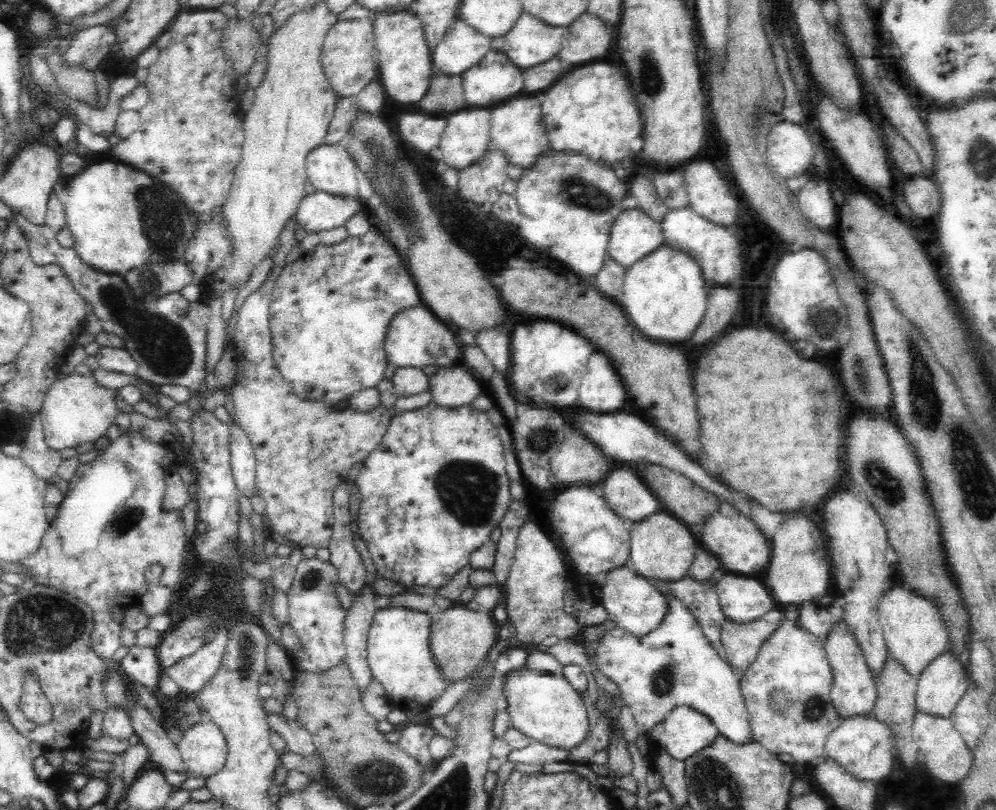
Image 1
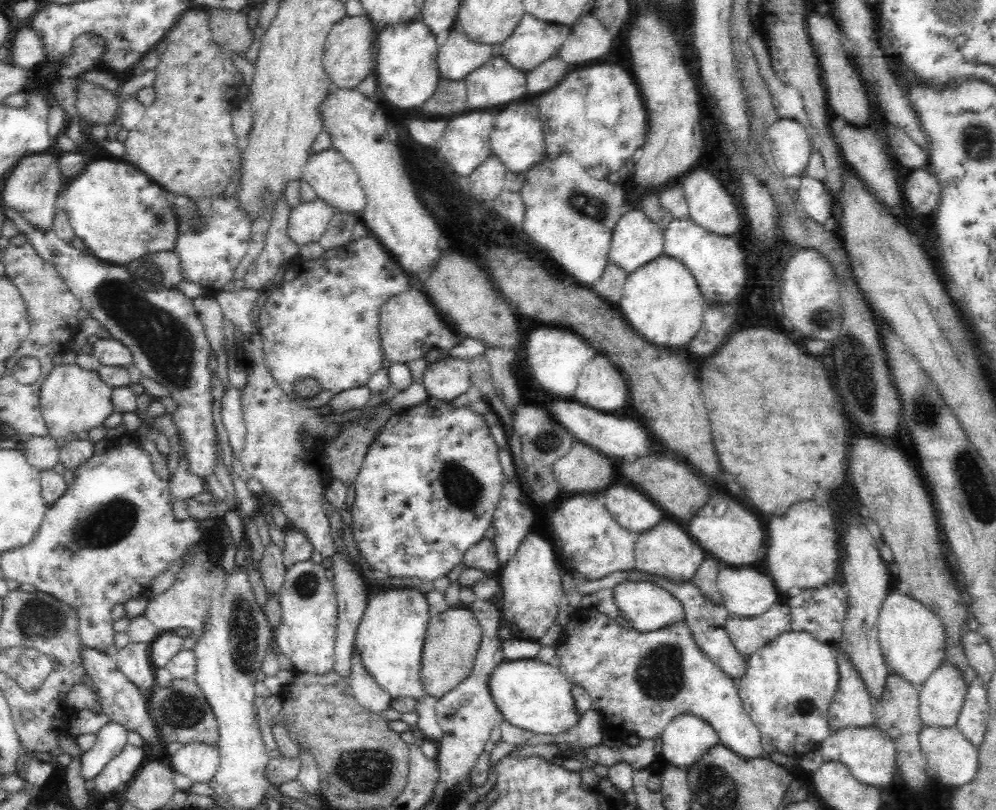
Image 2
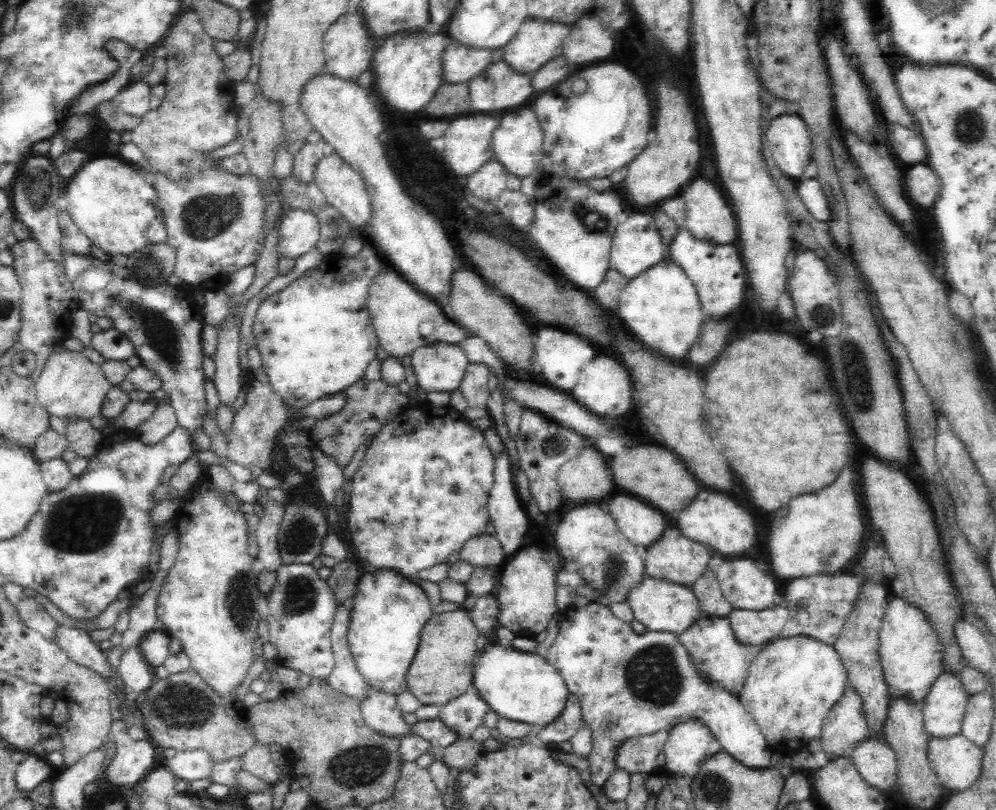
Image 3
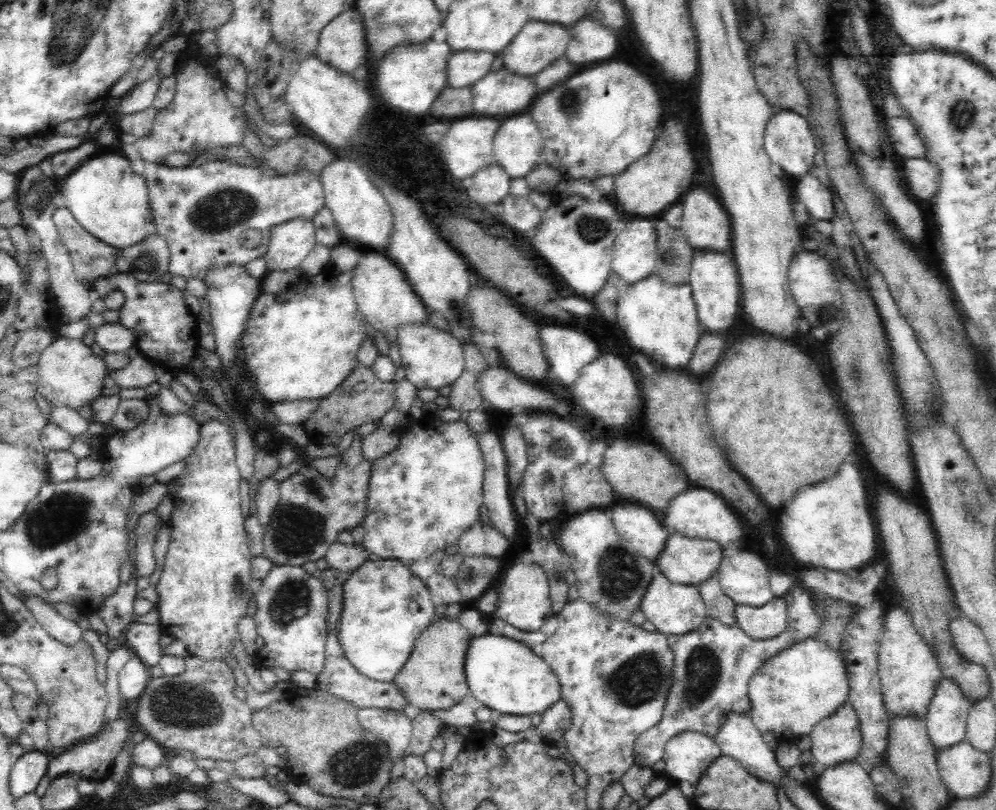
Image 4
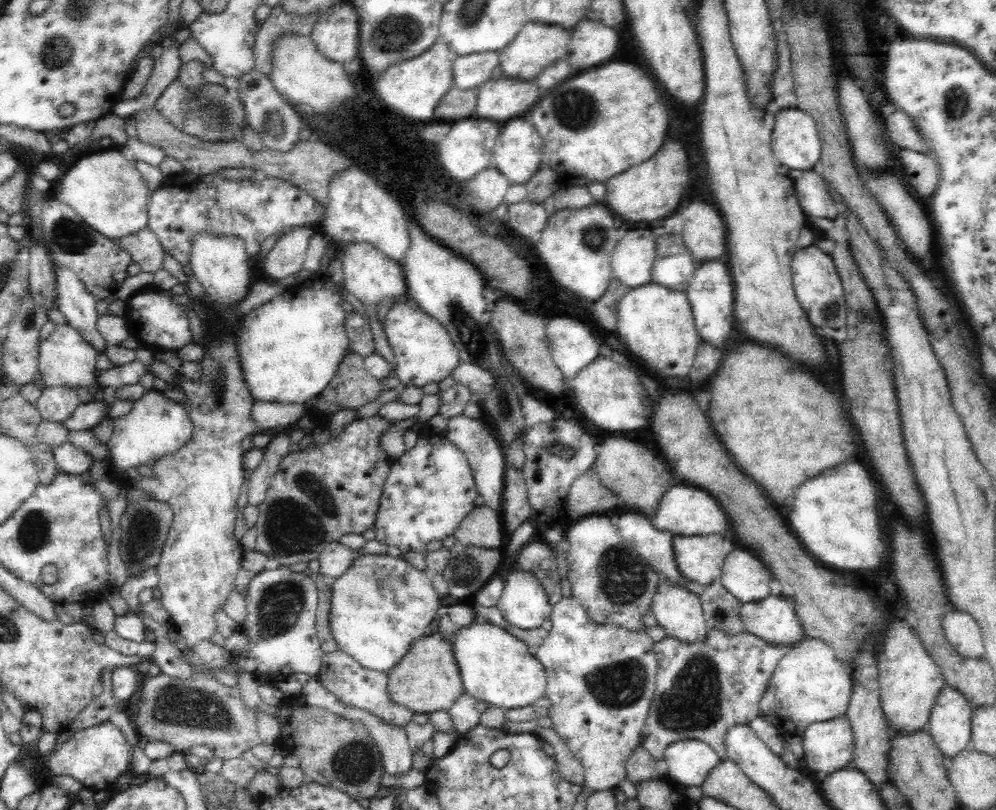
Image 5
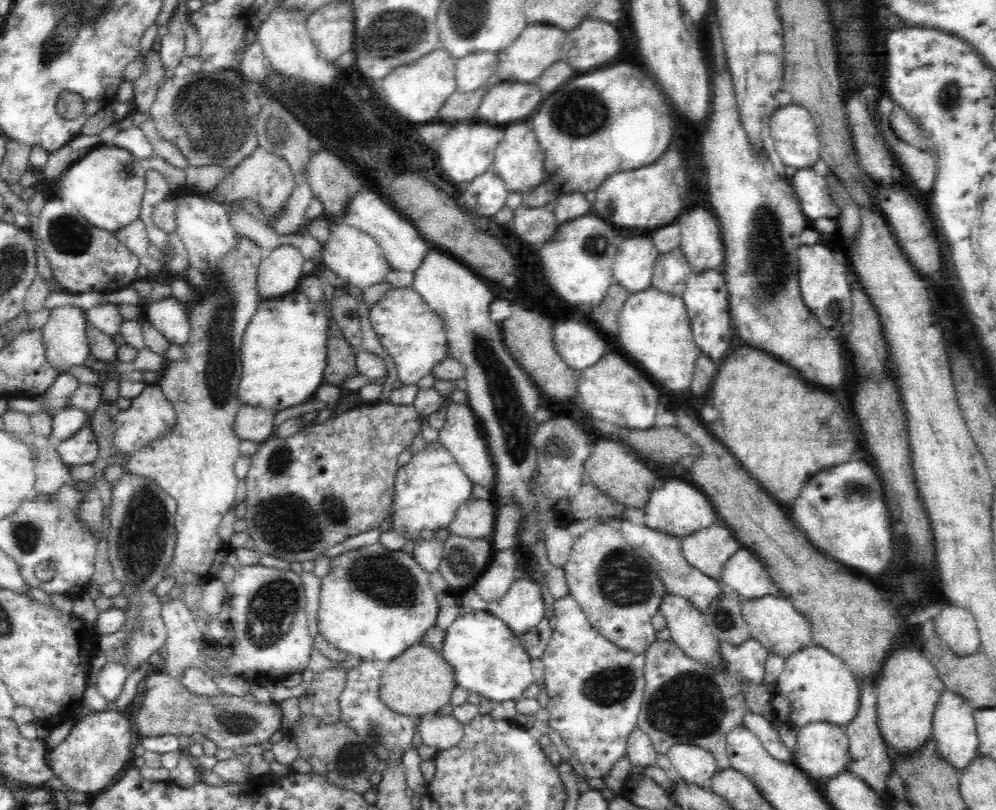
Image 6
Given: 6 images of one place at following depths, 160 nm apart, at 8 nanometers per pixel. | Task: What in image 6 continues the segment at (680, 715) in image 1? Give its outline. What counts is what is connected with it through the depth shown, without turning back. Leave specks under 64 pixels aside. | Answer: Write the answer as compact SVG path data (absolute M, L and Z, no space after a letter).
M683 742L671 746L666 755L682 779L701 787L708 785L718 768L715 756L709 750L695 744Z

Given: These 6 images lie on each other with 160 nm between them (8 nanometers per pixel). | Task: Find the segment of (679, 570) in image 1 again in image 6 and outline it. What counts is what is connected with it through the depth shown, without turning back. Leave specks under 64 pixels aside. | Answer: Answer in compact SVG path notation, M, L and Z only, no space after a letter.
M716 523L680 537L679 542L688 565L713 579L721 576L726 561L742 549L730 528Z

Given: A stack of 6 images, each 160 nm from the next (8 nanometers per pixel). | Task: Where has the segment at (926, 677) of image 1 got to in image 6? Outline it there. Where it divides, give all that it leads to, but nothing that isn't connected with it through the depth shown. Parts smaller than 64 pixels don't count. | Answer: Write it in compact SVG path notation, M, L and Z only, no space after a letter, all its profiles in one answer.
M945 689L938 702L932 719L933 736L940 754L954 767L966 768L968 762L976 756L978 748L978 735L976 734L975 708L958 693Z

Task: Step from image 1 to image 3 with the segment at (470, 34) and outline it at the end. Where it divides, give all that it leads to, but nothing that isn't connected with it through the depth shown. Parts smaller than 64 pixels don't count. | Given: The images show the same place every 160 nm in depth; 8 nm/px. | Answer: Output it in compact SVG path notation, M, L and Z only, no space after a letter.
M453 39L444 48L442 63L442 78L452 83L467 82L493 64L490 49L468 48Z

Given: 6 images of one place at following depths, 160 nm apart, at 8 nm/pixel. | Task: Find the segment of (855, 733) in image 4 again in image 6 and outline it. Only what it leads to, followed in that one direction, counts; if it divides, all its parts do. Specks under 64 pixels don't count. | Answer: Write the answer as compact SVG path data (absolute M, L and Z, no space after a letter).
M811 722L797 730L792 763L811 778L832 778L847 770L849 740L844 727L829 722Z

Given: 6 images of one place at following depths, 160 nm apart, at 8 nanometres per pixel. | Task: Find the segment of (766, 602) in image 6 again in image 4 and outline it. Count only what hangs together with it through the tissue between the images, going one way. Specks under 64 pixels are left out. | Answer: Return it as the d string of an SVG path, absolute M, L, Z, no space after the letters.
M783 597L774 598L759 607L735 605L735 624L750 638L774 638L786 630L787 610Z

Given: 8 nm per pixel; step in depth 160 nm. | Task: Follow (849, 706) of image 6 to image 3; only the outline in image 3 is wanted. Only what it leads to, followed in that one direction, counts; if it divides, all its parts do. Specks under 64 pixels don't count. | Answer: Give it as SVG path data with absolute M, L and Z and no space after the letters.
M806 635L784 638L778 636L766 643L752 658L744 687L737 697L748 714L751 714L756 721L770 748L780 755L788 755L800 748L806 748L809 740L819 738L824 718L838 702L847 686L847 674L835 645L826 644Z

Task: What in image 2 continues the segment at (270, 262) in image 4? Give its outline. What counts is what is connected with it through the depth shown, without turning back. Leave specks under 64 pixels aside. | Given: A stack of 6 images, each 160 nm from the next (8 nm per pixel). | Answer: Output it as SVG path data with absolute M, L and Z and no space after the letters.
M324 198L300 202L289 215L289 237L299 247L308 242L319 242L321 234L329 230L328 226L336 214L338 209L330 206Z

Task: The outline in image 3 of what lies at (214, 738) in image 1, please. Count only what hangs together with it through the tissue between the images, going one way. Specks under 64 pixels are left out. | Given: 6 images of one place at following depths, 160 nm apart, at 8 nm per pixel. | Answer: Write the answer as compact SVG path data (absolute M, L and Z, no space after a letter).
M201 748L177 751L174 756L166 759L166 768L177 778L186 781L210 780L213 764L211 756Z

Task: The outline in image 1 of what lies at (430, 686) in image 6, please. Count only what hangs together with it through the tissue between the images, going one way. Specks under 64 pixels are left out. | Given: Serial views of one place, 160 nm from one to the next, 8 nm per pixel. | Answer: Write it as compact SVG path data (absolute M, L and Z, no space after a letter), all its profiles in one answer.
M447 608L430 612L430 650L446 681L463 680L487 658L490 649L500 640L499 625L490 612L482 613L469 608Z

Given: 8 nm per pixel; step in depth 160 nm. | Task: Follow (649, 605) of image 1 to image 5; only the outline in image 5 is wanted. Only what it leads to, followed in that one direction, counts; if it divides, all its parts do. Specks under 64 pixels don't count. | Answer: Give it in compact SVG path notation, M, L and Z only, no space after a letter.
M661 575L650 610L666 635L688 644L706 638L708 626L701 600L699 595L688 590L686 584L678 584Z

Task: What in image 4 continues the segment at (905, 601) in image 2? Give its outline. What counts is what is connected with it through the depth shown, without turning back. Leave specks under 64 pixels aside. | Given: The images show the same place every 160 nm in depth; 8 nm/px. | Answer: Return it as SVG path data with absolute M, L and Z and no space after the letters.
M904 607L885 613L880 638L877 670L881 679L884 706L890 719L894 716L925 716L940 680L944 678L931 646L918 634L911 616Z

